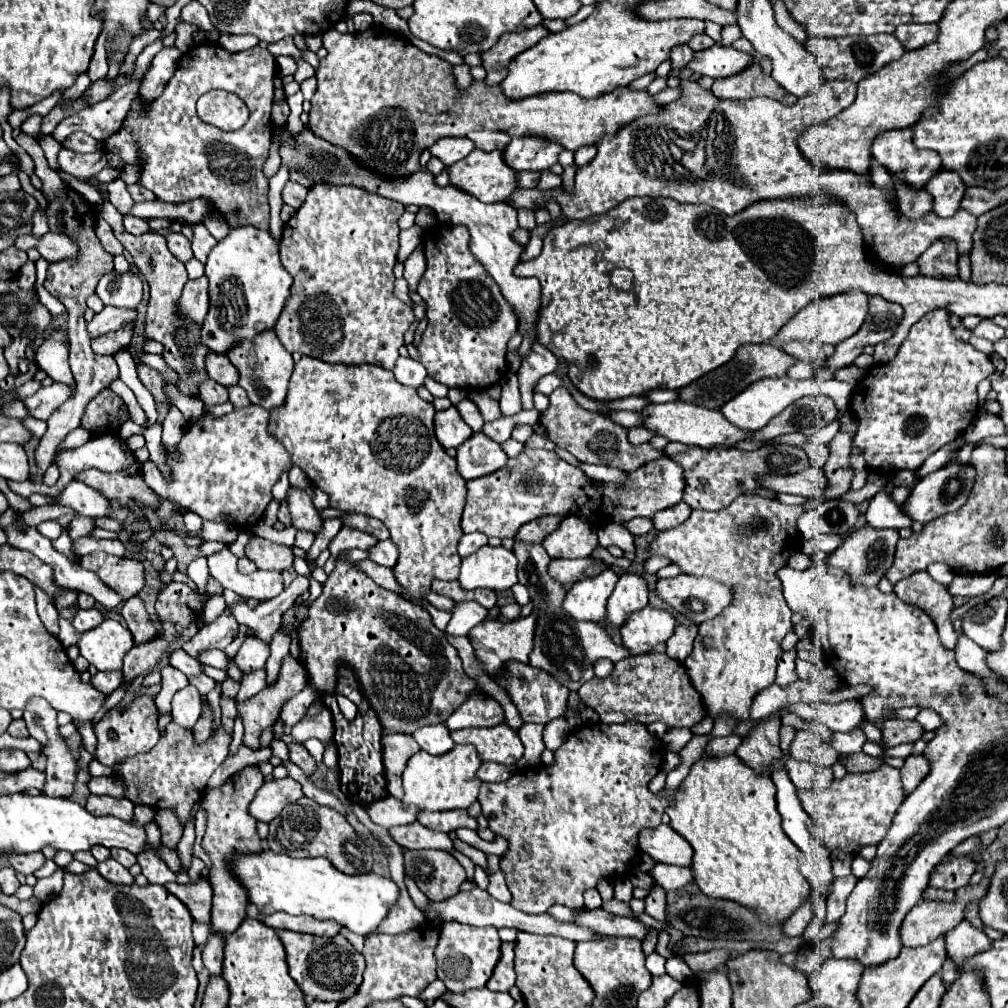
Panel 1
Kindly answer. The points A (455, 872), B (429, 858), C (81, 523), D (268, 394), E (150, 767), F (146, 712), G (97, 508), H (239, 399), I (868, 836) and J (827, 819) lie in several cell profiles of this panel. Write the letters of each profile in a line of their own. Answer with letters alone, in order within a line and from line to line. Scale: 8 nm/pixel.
A B
C
D
E
F
G
H
I J

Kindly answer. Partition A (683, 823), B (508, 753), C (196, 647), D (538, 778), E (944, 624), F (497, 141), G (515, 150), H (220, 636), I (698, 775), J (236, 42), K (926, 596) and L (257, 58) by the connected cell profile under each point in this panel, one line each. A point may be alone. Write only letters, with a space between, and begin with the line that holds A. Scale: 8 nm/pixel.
A I
B
C H
D
E K
F
G
J
L

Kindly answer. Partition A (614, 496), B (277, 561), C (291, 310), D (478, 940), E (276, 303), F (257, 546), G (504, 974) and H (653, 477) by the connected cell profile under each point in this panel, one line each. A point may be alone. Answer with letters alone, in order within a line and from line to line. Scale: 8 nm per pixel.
A H
B F
C
D
E
G

